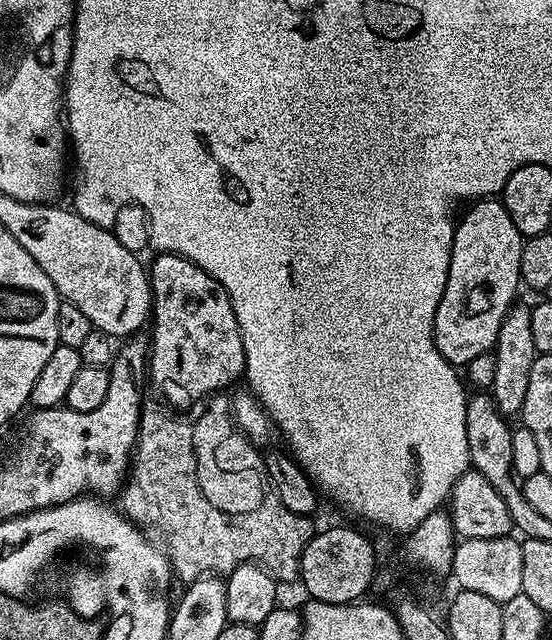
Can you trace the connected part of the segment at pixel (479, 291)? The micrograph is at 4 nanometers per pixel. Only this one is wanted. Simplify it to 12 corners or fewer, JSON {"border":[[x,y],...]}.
{"border":[[500,198],[456,220],[433,340],[464,365],[497,346],[523,237]]}

